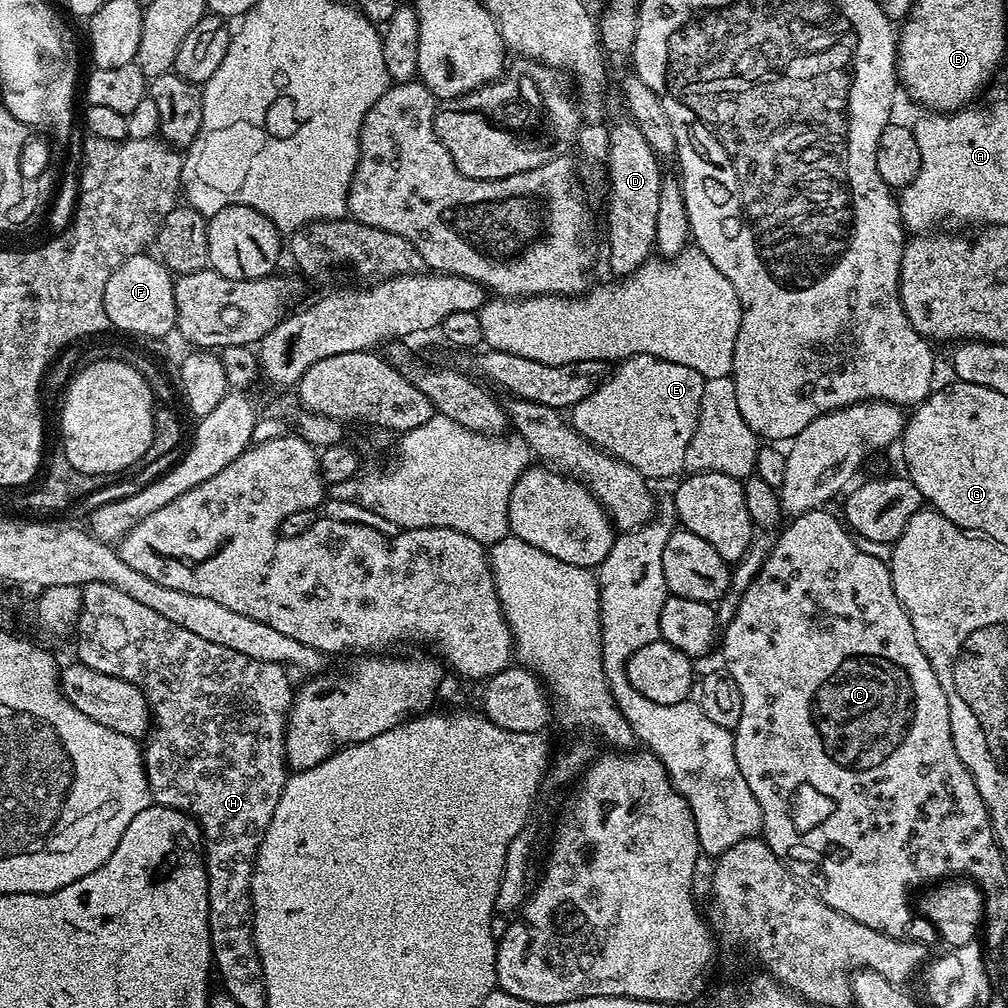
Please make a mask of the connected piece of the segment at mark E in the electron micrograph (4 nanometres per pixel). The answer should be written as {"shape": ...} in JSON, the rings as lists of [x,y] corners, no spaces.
{"shape":[[[636,355],[621,361],[598,390],[570,410],[570,423],[583,438],[634,466],[647,480],[670,478],[685,469],[685,454],[695,432],[705,377],[681,363]]]}

